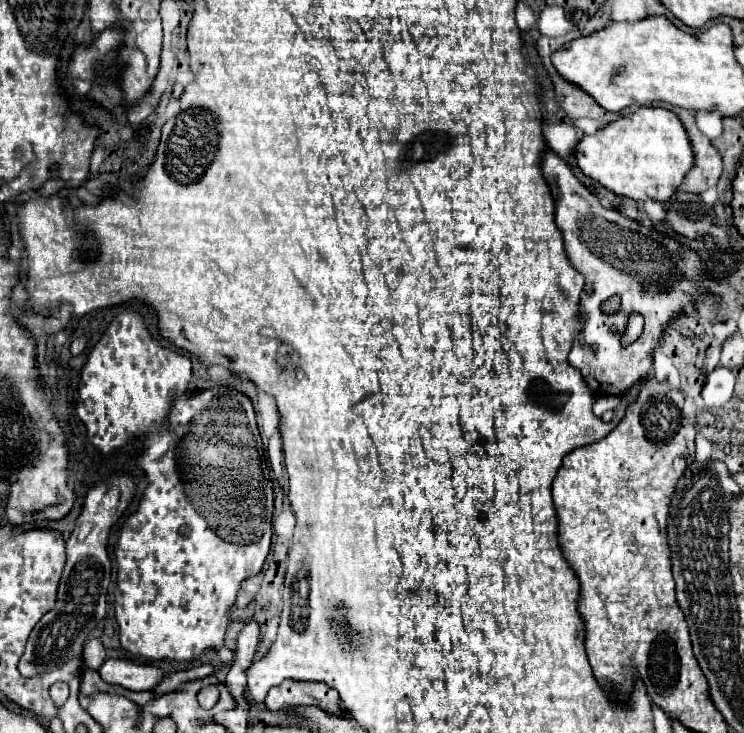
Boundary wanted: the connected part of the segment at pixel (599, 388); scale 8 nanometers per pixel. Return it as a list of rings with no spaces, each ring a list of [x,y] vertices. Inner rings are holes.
[[[547,149],[543,157],[543,175],[551,187],[555,199],[555,221],[559,231],[563,233],[565,253],[569,263],[585,277],[585,289],[581,293],[581,303],[577,317],[583,319],[581,333],[575,335],[573,347],[569,353],[569,363],[577,367],[595,395],[623,395],[627,393],[637,381],[651,377],[653,373],[653,351],[659,345],[667,325],[675,319],[675,315],[683,315],[689,305],[697,305],[707,295],[707,279],[703,277],[703,261],[699,255],[677,237],[661,233],[657,229],[649,229],[639,221],[619,215],[615,209],[607,209],[599,203],[599,199],[573,175],[573,171],[559,159],[551,149]],[[619,295],[621,307],[615,315],[607,315],[601,311],[601,303]],[[631,313],[639,313],[645,319],[643,333],[629,345],[623,345],[621,339],[627,329],[627,319]]]

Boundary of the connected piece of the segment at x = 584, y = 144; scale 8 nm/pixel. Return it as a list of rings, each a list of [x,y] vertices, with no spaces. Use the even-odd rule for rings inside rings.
[[[641,107],[621,117],[593,135],[585,135],[575,147],[577,165],[593,181],[609,191],[633,201],[666,202],[693,169],[695,153],[683,123],[673,111],[661,107]]]

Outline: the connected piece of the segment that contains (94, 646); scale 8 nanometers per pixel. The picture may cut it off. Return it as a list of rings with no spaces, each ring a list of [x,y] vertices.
[[[91,639],[85,643],[85,651],[83,651],[83,659],[87,663],[89,669],[99,669],[105,661],[105,647],[99,639]]]

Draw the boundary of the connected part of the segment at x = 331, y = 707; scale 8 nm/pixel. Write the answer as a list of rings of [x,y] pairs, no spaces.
[[[285,679],[281,685],[271,687],[267,695],[267,709],[279,711],[287,705],[315,705],[331,715],[341,715],[345,709],[341,707],[339,693],[329,685],[317,681],[291,681]]]

